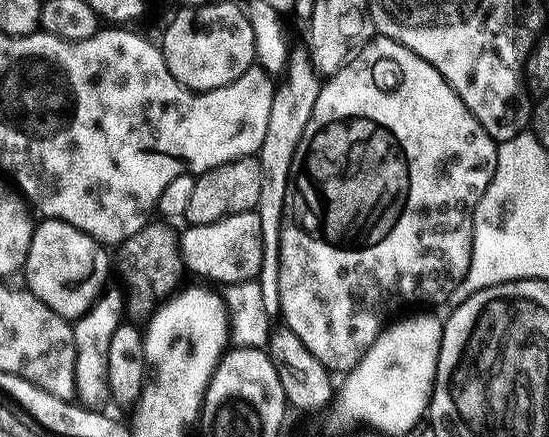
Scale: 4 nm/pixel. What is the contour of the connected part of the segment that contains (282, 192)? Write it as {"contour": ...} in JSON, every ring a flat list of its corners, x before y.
{"contour":[[293,48,289,52,288,65,284,68,282,80,284,82,276,85,274,103,270,103,270,123,266,123,266,139,262,139,258,154,262,167,262,192,258,194,258,203,254,210,258,219,262,219,263,255,258,282,262,289,263,306,270,315,279,314,280,311,280,224,284,221,284,204,294,151,298,151,298,143,302,139,302,131,306,131,306,123,310,123,310,115,314,115,314,103,318,103,322,84,322,78,313,67,307,48]]}

